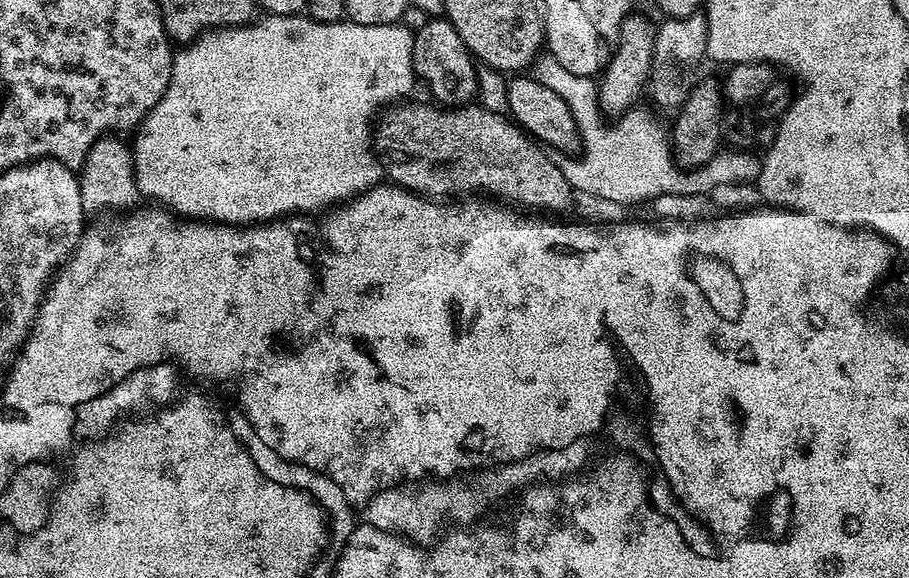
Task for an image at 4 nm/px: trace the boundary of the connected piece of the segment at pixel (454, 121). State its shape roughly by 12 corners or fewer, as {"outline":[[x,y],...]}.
{"outline":[[404,102],[374,124],[383,175],[560,214],[574,190],[507,115]]}

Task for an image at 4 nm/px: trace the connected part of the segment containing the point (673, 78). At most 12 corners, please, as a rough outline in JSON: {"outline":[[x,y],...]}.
{"outline":[[697,10],[656,29],[650,92],[679,110],[709,50]]}

